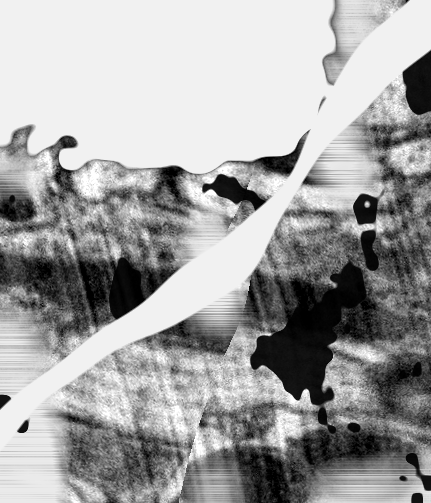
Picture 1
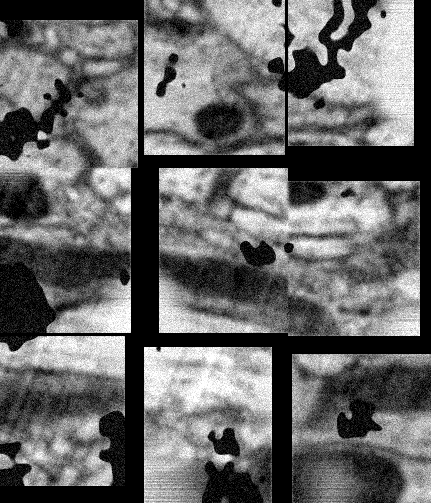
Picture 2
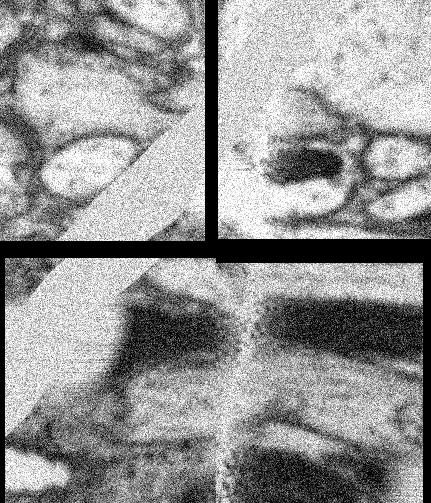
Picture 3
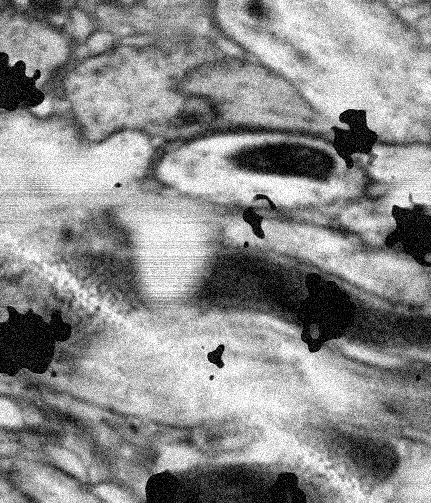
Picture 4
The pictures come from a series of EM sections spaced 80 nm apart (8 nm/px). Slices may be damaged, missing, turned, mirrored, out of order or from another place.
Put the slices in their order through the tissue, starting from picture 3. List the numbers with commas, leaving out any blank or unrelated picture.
3, 4, 1, 2

